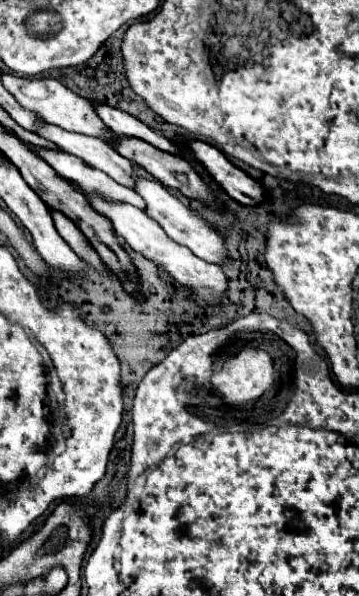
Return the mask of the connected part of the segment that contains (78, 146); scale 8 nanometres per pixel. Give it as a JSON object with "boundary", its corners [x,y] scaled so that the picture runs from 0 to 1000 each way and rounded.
{"boundary":[[[111,208],[106,225],[139,238],[150,238],[162,248],[173,248],[189,258],[206,258],[228,265],[240,275],[290,285],[312,302],[334,305],[340,312],[373,315],[379,312],[379,289],[373,272],[334,262],[318,248],[295,245],[290,238],[273,238],[273,232],[251,232],[234,225],[206,225],[189,218],[167,218],[150,208]]]}

